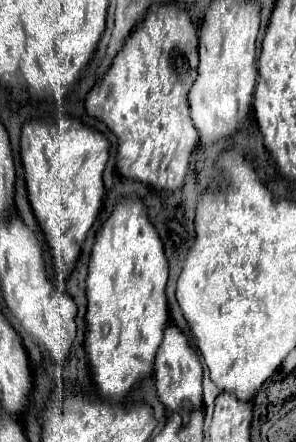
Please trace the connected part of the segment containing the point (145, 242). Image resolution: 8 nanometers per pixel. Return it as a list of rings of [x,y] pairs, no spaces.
[[[122,196],[114,204],[110,216],[104,220],[100,230],[96,232],[96,240],[94,240],[90,262],[88,262],[88,278],[86,278],[88,364],[94,374],[98,392],[112,402],[118,402],[120,398],[124,398],[140,378],[152,372],[154,356],[160,346],[162,332],[170,320],[168,300],[166,300],[166,280],[168,280],[168,260],[160,244],[160,238],[152,222],[148,220],[144,202],[136,196]]]

